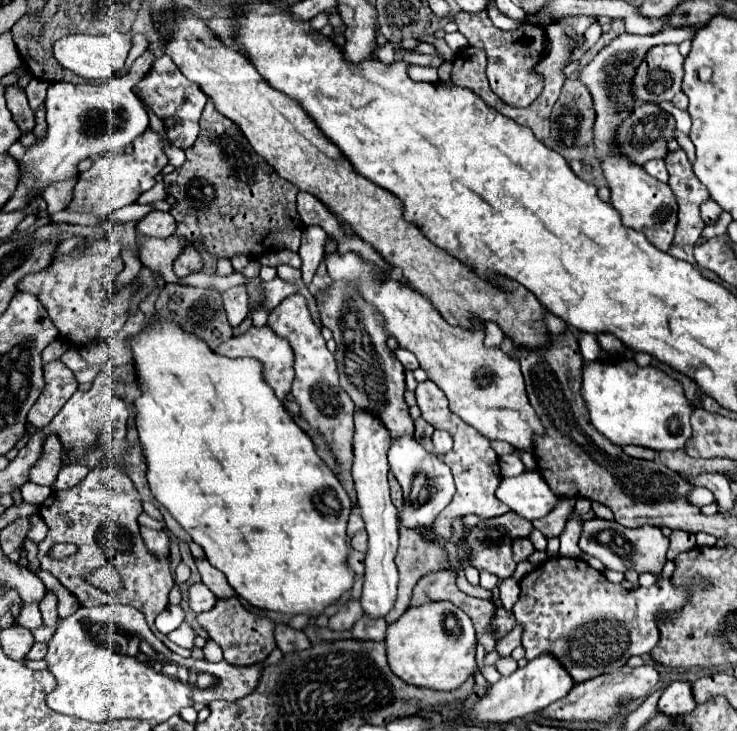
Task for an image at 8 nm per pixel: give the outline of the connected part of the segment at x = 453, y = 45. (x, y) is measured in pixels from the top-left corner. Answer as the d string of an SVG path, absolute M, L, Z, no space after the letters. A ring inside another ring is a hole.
M459 31L446 33L444 40L455 53L459 53L469 45L467 39Z

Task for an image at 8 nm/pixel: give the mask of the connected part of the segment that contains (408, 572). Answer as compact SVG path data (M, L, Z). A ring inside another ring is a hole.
M399 524L399 547L395 556L395 564L399 568L399 594L395 610L407 610L411 590L417 580L425 574L448 569L447 561L447 550L423 540L417 530L409 530Z

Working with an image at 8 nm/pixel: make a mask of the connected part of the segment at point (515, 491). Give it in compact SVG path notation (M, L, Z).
M539 472L501 478L495 496L525 520L543 518L557 504L557 496L549 490Z

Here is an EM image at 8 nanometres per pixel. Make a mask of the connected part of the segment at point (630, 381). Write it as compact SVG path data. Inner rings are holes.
M589 362L583 366L581 396L587 402L591 424L613 444L635 444L661 450L679 450L691 436L689 416L693 412L683 388L659 368L639 368L635 362Z

